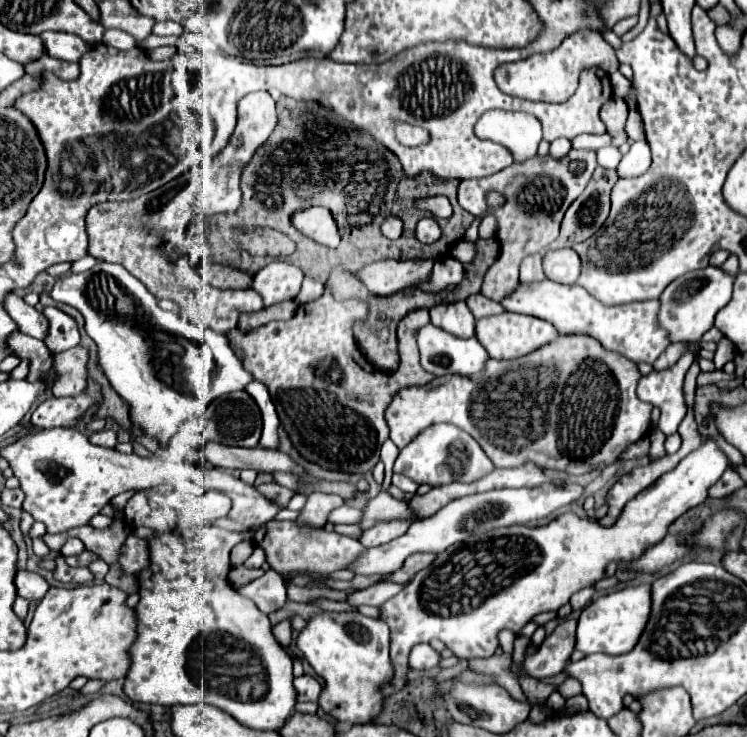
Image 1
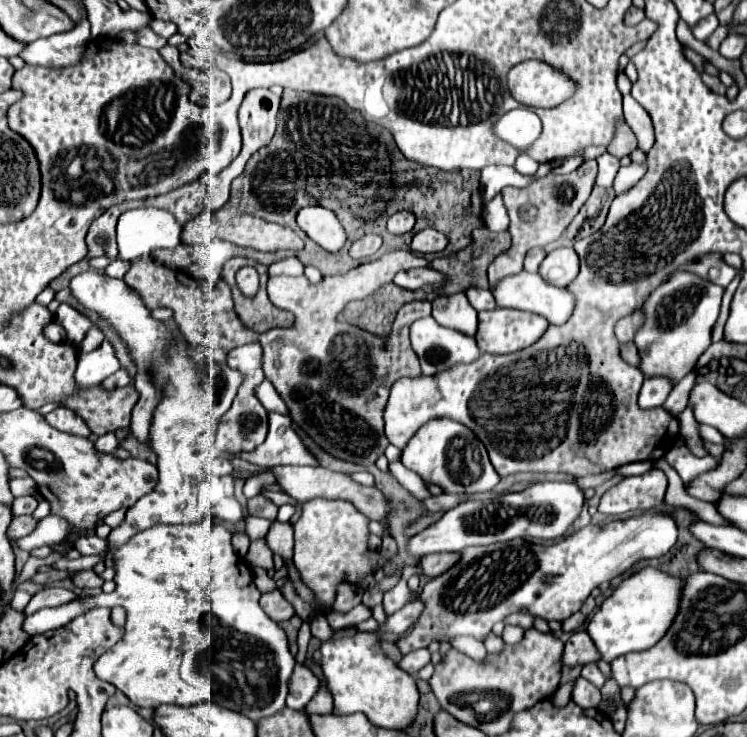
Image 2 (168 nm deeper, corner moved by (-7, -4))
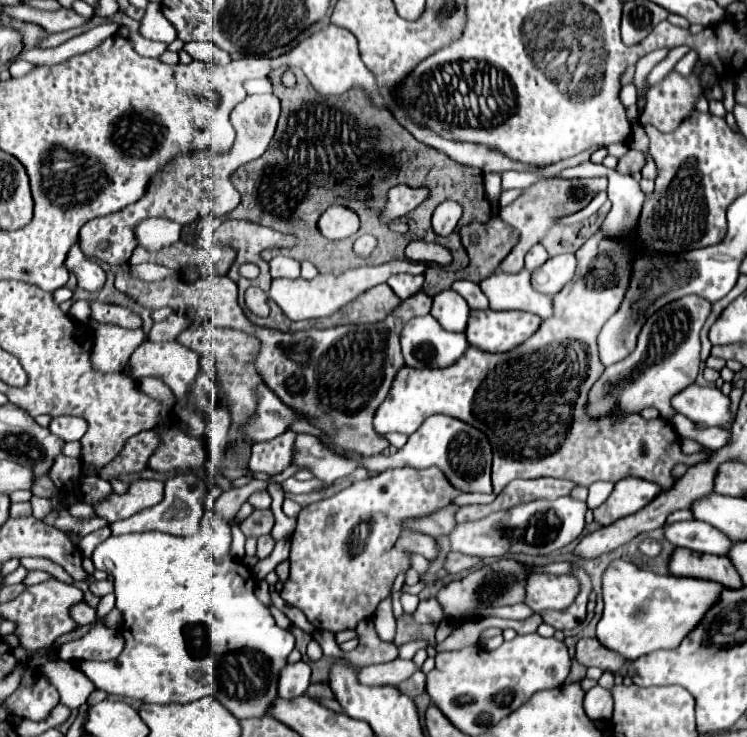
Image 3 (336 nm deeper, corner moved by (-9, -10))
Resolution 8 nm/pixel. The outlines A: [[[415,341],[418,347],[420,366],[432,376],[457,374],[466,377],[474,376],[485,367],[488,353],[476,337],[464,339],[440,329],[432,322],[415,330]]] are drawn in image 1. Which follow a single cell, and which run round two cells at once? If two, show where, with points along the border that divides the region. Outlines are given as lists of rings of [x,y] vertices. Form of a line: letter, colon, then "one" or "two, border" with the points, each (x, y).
A: one

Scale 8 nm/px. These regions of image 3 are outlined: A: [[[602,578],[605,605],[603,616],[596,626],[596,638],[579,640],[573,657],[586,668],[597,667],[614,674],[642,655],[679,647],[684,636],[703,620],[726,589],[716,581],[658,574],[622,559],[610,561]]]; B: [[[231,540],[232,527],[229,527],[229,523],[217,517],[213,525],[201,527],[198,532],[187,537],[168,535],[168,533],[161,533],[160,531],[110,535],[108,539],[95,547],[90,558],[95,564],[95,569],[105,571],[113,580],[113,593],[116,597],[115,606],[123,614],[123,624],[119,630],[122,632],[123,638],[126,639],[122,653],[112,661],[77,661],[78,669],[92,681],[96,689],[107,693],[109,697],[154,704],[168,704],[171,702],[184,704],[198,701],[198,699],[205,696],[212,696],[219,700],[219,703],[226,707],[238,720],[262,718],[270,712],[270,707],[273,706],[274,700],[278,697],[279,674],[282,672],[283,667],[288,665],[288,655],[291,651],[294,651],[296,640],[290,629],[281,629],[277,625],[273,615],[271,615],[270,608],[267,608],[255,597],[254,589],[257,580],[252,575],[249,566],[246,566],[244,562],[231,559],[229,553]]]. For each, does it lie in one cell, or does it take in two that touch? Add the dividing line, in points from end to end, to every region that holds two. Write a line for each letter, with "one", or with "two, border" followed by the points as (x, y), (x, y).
A: two, border (596, 639), (611, 650), (620, 653), (628, 661)
B: one

